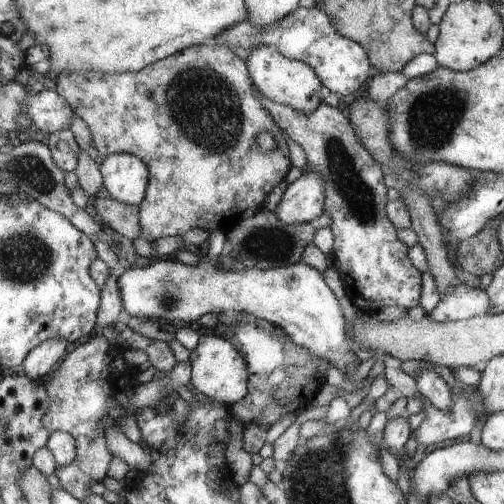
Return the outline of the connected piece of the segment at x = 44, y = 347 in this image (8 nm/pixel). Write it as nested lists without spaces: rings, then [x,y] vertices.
[[[53,338],[39,344],[24,360],[24,372],[33,380],[41,381],[43,376],[50,375],[68,355],[67,343],[69,338]]]

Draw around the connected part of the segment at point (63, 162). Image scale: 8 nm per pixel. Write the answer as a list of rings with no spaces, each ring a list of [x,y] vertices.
[[[60,130],[51,133],[48,138],[53,160],[63,168],[65,172],[74,171],[80,163],[81,148],[73,136],[71,130]]]

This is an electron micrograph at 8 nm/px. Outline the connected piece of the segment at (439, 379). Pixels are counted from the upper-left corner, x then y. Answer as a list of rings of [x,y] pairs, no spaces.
[[[423,368],[416,380],[422,395],[431,401],[433,406],[441,412],[451,412],[453,406],[451,388],[439,372],[435,372],[433,368]]]

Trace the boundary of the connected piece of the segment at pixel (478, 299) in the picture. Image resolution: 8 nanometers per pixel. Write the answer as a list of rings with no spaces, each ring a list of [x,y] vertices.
[[[461,283],[439,300],[437,306],[429,313],[429,317],[439,323],[446,323],[489,315],[489,312],[491,298],[487,291]]]

